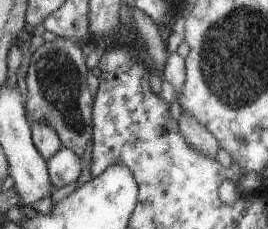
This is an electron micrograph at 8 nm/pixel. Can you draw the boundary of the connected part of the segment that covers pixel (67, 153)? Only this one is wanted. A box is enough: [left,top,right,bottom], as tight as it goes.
[48,146,83,188]

